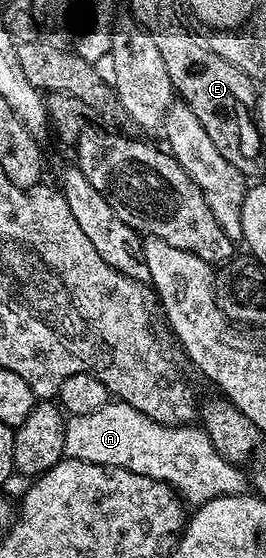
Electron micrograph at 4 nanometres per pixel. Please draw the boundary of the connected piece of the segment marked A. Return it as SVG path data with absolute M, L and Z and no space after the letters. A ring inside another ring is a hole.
M108 401L91 413L68 416L63 426L64 454L70 460L113 466L165 482L186 504L198 507L215 497L248 492L248 474L246 477L236 464L221 456L198 426L157 423L120 401Z

